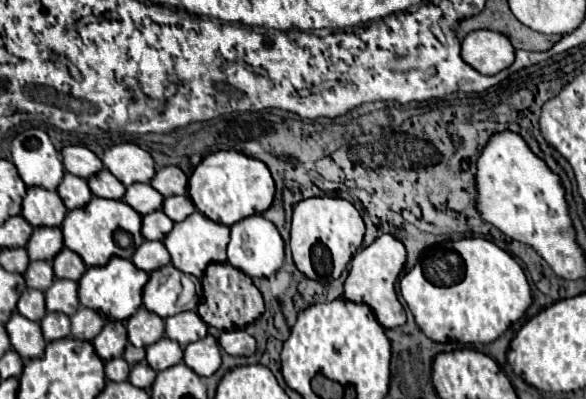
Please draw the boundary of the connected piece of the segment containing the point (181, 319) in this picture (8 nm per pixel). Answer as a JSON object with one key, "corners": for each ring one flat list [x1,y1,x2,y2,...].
{"corners":[[179,312,165,318,165,336,185,348,187,344,207,336,207,324,197,316,197,312]]}

